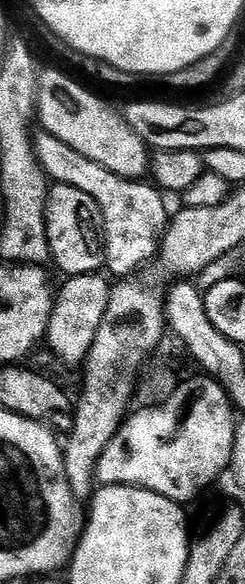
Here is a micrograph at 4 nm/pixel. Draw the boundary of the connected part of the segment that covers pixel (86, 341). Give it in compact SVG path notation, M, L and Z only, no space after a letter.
M100 273L68 277L65 282L61 289L59 286L55 290L56 302L50 315L46 345L64 361L84 363L87 362L88 353L92 349L94 335L98 335L98 327L102 327L102 315L106 315L112 285L109 278Z

